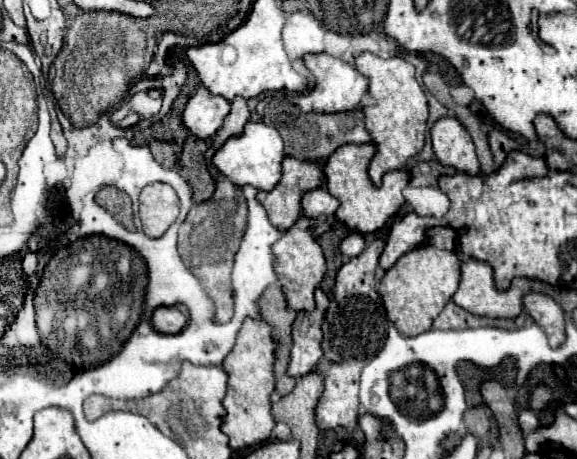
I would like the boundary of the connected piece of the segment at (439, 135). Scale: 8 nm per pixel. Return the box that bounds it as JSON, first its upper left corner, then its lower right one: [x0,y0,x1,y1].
[431,117,479,175]

